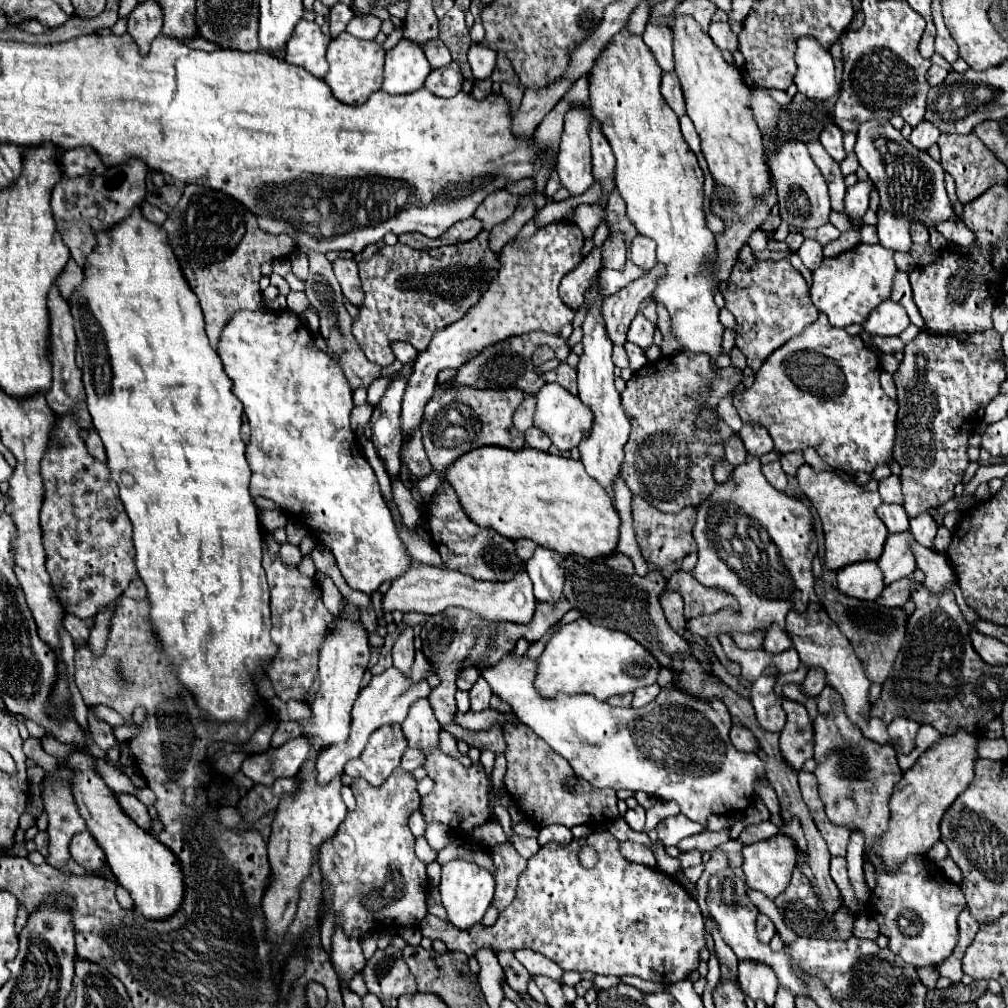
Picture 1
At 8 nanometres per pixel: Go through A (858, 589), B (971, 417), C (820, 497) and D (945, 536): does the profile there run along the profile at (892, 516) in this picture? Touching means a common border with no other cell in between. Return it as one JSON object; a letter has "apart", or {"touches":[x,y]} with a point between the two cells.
{"A":"apart","B":{"touches":[905,511]},"C":{"touches":[880,518]},"D":"apart"}

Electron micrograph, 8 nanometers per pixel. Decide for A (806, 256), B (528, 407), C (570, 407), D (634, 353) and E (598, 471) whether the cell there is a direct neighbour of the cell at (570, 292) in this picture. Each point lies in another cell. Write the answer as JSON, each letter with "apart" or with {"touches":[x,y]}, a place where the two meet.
{"A":"apart","B":"apart","C":"apart","D":"apart","E":{"touches":[587,290]}}

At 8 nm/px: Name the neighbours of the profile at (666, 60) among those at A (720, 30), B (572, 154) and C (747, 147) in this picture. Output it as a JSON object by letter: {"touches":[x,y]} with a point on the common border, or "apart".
{"A":"apart","B":"apart","C":{"touches":[672,48]}}

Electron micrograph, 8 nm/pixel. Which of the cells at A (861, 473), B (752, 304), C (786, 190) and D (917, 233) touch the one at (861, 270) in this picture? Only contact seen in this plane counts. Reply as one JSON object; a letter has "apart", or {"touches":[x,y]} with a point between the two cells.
{"A":{"touches":[829,322]},"B":{"touches":[812,301]},"C":"apart","D":"apart"}

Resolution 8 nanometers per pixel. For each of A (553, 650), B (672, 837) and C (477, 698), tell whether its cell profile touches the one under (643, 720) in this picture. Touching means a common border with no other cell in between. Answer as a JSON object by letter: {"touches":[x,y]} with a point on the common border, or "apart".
{"A":{"touches":[561,693]},"B":{"touches":[692,819]},"C":{"touches":[488,683]}}

